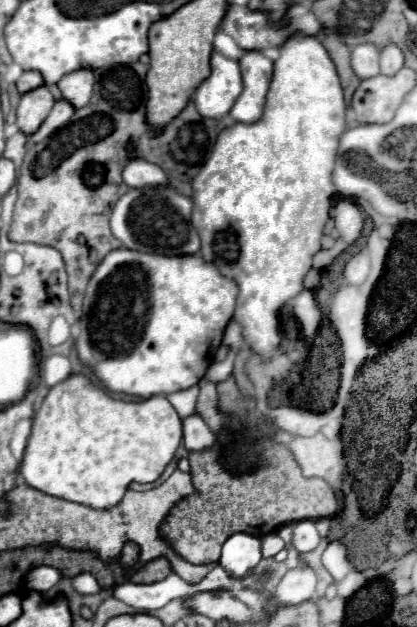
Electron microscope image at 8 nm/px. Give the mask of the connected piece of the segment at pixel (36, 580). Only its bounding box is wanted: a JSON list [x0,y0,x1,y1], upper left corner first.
[24,566,60,592]

